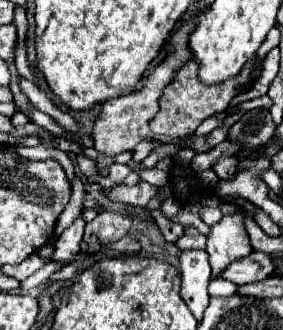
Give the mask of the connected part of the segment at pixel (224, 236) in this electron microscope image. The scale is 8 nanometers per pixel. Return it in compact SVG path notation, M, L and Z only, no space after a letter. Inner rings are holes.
M225 215L217 225L211 227L207 237L207 253L211 265L211 279L221 277L221 273L241 257L251 253L249 235L243 227L243 215Z

